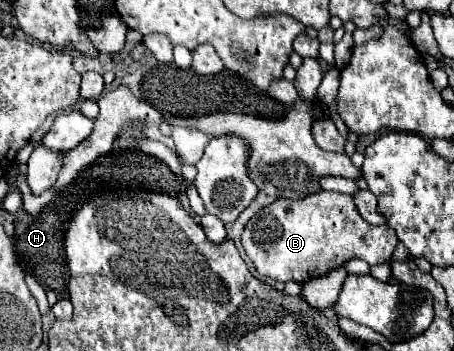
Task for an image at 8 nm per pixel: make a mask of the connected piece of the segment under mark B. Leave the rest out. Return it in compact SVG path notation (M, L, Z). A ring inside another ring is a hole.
M318 192L302 200L278 198L276 202L272 202L270 206L254 214L242 232L242 248L246 256L254 262L256 272L260 276L280 280L280 282L294 280L298 284L308 282L310 278L316 278L318 274L326 274L326 270L334 270L334 266L344 266L352 258L362 258L372 266L380 262L390 262L396 244L398 244L398 238L392 228L370 226L358 214L354 196L342 194L342 192Z

